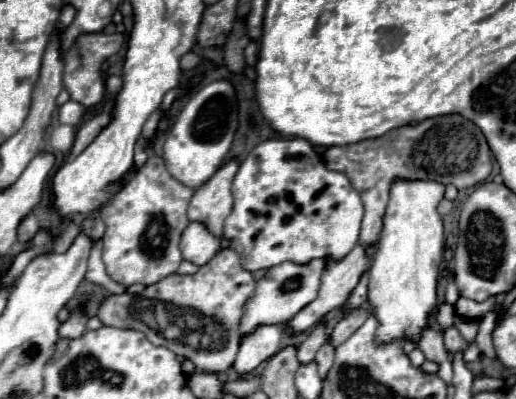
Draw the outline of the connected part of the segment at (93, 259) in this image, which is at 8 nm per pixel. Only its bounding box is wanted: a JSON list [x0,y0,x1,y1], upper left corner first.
[85,239,127,293]

